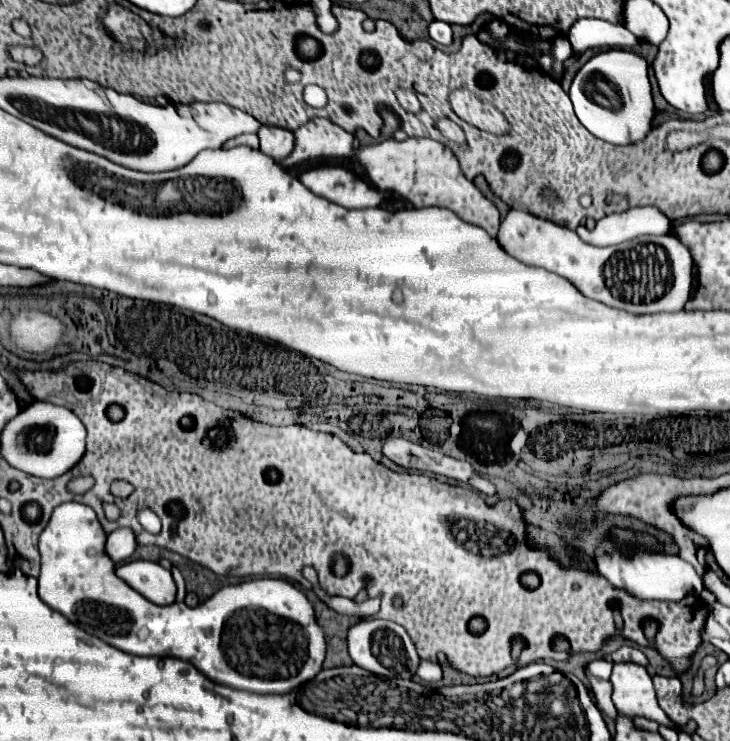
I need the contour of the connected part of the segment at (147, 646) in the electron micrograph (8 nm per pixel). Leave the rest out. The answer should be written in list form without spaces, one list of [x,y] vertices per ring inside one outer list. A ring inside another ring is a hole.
[[[80,503],[58,505],[52,513],[50,523],[40,535],[42,567],[38,577],[38,595],[48,607],[62,613],[66,619],[70,619],[86,633],[130,655],[184,659],[214,683],[252,693],[284,695],[296,689],[298,685],[306,683],[308,679],[314,679],[320,673],[326,655],[326,637],[314,619],[314,609],[310,601],[292,583],[268,577],[252,579],[238,585],[222,587],[204,603],[188,607],[184,601],[176,601],[176,585],[168,569],[164,569],[156,561],[138,559],[120,565],[114,573],[114,563],[106,555],[104,543],[106,543],[106,533],[102,525],[98,525],[96,513],[88,505]]]

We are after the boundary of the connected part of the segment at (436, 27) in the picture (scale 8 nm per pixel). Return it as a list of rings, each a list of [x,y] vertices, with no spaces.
[[[432,21],[430,25],[428,25],[428,35],[436,41],[436,43],[440,43],[440,45],[450,45],[452,43],[452,29],[450,29],[450,25],[448,23],[444,23],[444,21]]]

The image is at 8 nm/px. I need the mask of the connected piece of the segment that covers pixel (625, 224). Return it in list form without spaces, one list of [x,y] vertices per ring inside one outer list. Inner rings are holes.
[[[632,207],[618,215],[608,215],[596,221],[592,231],[578,227],[576,233],[592,245],[616,245],[640,235],[658,235],[670,229],[672,221],[656,207]]]

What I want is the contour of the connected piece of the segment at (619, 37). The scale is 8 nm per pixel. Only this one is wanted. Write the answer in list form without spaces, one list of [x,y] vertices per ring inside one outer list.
[[[580,19],[572,23],[568,29],[568,41],[574,47],[574,53],[582,53],[588,47],[632,47],[636,45],[636,37],[628,33],[622,25],[596,21],[596,19]]]

